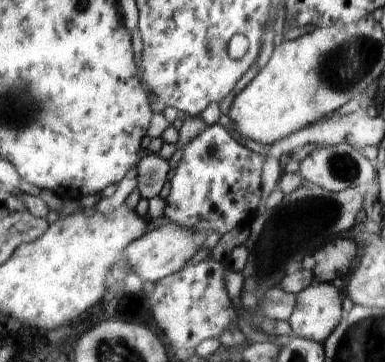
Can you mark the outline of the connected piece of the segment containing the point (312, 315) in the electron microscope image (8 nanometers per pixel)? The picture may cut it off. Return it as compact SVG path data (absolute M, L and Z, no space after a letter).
M312 283L296 294L296 305L287 320L294 336L324 344L341 323L342 299L334 285Z

